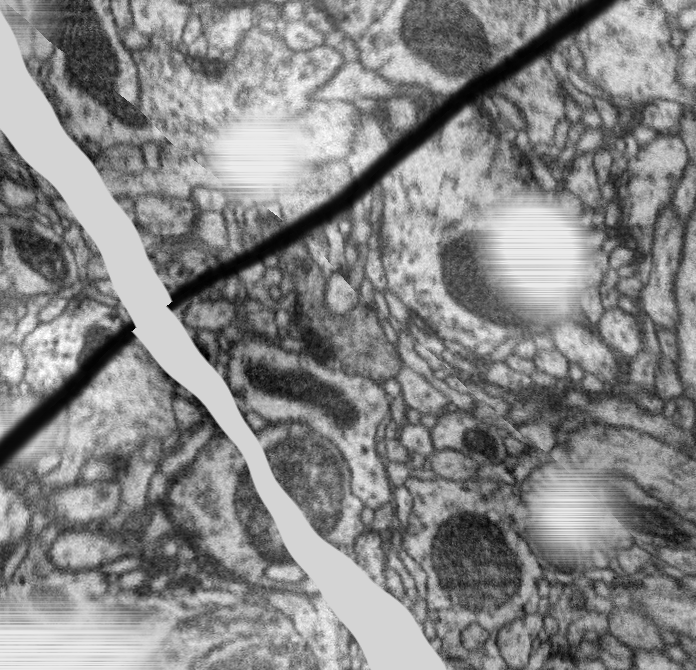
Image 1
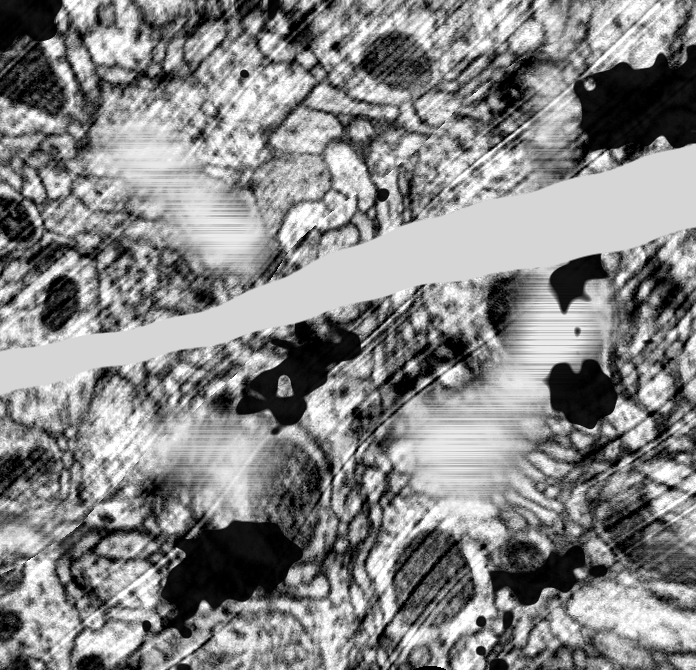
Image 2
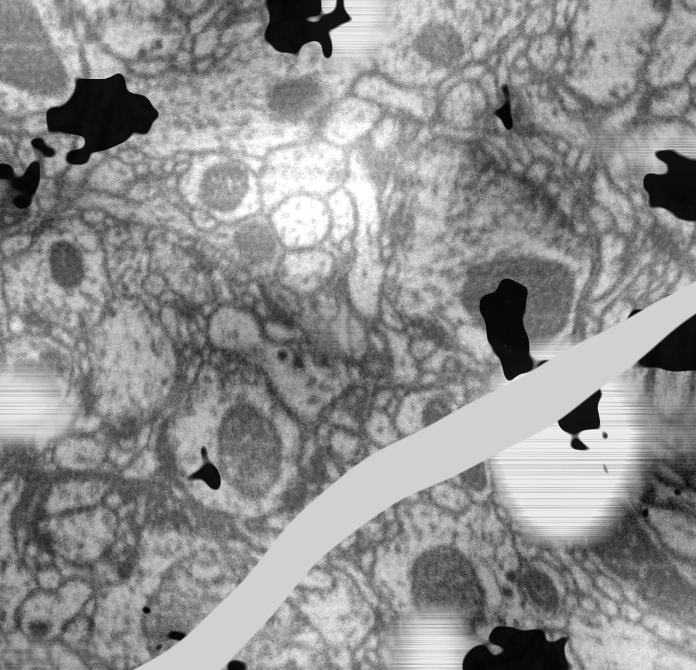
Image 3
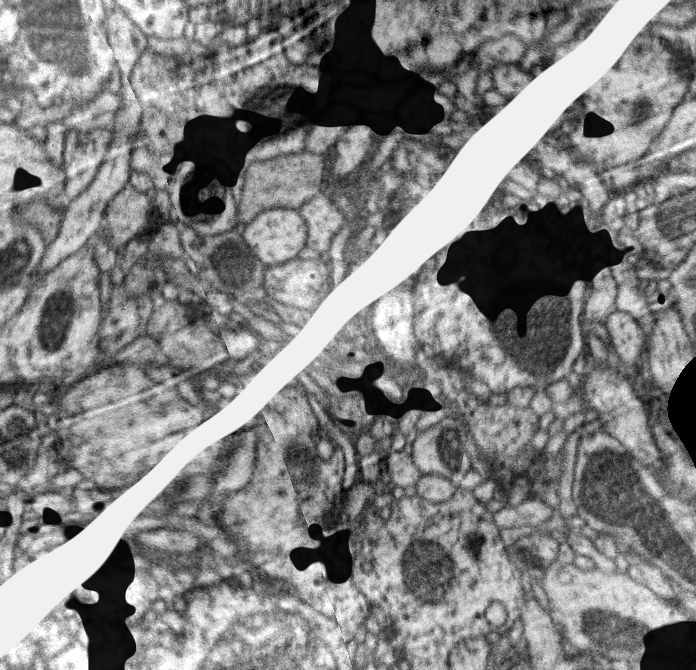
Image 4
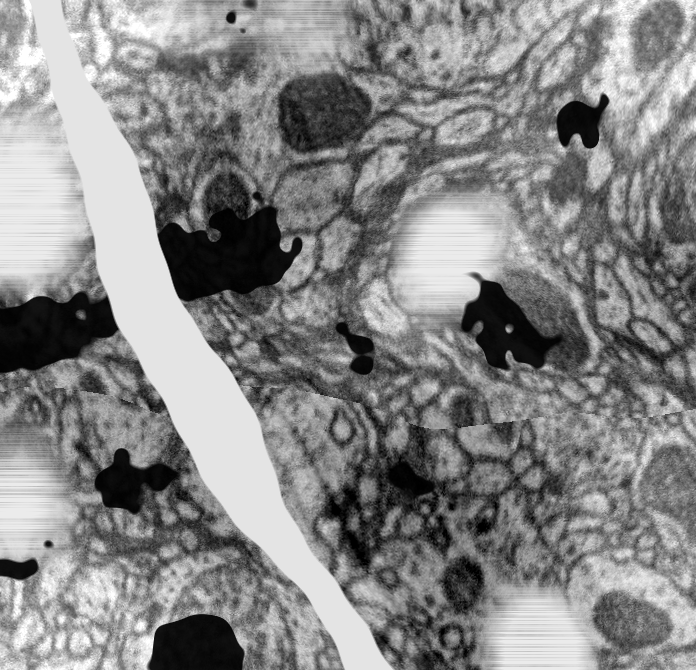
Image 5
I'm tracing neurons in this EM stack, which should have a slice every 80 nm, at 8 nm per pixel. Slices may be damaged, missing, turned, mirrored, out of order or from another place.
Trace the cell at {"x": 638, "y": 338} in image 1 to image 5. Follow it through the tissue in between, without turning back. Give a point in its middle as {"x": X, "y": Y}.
{"x": 654, "y": 341}

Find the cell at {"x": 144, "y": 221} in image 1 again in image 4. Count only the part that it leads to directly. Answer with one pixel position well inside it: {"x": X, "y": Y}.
{"x": 131, "y": 212}

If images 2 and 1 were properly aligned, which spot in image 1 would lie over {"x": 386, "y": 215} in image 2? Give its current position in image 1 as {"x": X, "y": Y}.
{"x": 358, "y": 234}

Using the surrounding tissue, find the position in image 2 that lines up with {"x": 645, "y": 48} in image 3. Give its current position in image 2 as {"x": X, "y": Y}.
{"x": 667, "y": 43}

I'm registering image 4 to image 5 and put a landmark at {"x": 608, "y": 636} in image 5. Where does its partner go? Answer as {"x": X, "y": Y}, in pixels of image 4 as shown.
{"x": 589, "y": 641}

